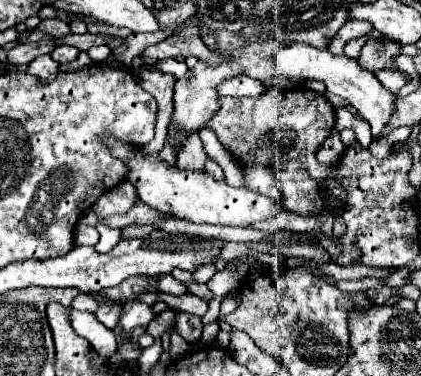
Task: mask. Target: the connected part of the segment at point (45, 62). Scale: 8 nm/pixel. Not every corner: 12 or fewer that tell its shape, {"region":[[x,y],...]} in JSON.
{"region":[[48,54],[28,64],[28,74],[42,80],[54,78],[60,70]]}

